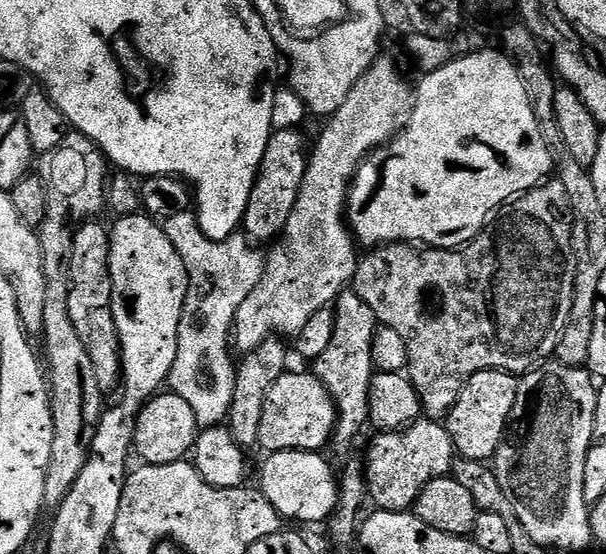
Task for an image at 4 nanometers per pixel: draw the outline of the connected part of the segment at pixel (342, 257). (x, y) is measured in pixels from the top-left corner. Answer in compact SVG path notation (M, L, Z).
M377 57L376 63L364 73L362 80L358 80L358 84L350 88L350 96L346 96L342 108L338 108L338 112L334 112L323 123L324 131L321 132L316 147L312 146L308 154L308 167L294 203L294 210L286 221L283 233L276 238L273 250L267 251L262 280L258 280L254 292L250 292L250 296L242 300L242 308L238 308L238 316L232 325L237 351L240 349L240 352L247 352L258 348L262 340L276 335L299 334L302 328L306 328L306 320L310 320L314 312L329 309L356 275L358 246L346 221L348 188L361 162L397 133L410 106L410 86L408 90L407 80L400 75L399 68L384 57Z

